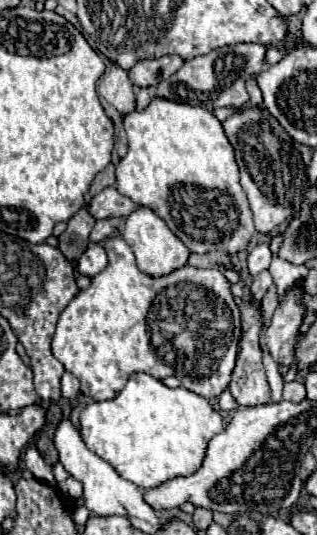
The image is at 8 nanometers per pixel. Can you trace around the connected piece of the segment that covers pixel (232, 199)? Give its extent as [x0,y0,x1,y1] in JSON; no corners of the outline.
[117,98,255,254]

